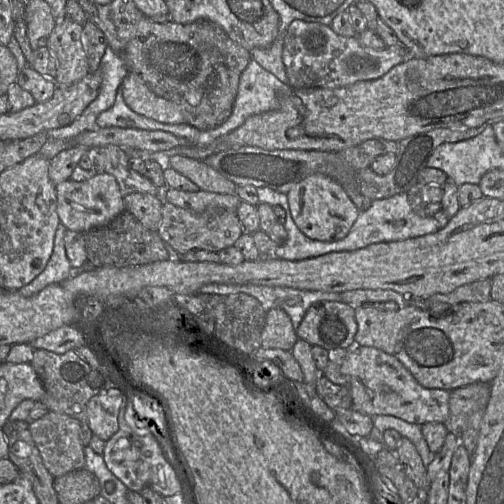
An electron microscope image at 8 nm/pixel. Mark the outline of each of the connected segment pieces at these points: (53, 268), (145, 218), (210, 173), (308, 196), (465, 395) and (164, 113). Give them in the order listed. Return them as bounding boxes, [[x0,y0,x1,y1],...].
[[18,223,72,297],[124,192,162,230],[169,155,237,194],[287,174,360,242],[444,382,490,437],[121,71,186,123]]

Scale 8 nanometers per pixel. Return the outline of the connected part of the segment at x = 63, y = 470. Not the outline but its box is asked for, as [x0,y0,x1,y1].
[29,411,85,478]

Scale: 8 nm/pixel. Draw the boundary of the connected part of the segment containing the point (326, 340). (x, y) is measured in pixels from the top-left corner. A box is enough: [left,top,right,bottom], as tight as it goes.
[296,301,356,350]

